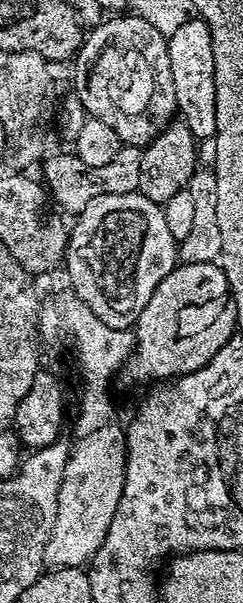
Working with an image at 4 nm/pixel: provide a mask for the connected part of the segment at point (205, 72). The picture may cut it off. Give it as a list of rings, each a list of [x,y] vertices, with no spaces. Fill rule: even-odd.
[[[189,16],[180,23],[178,32],[167,35],[170,52],[170,72],[174,72],[174,96],[179,117],[190,128],[197,140],[216,137],[216,89],[214,88],[214,44],[210,40],[210,28],[199,16]]]

